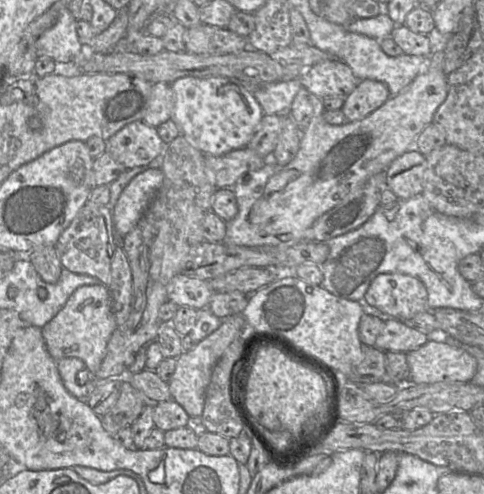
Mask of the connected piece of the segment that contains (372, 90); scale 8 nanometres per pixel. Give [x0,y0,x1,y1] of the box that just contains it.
[341,79,390,122]

